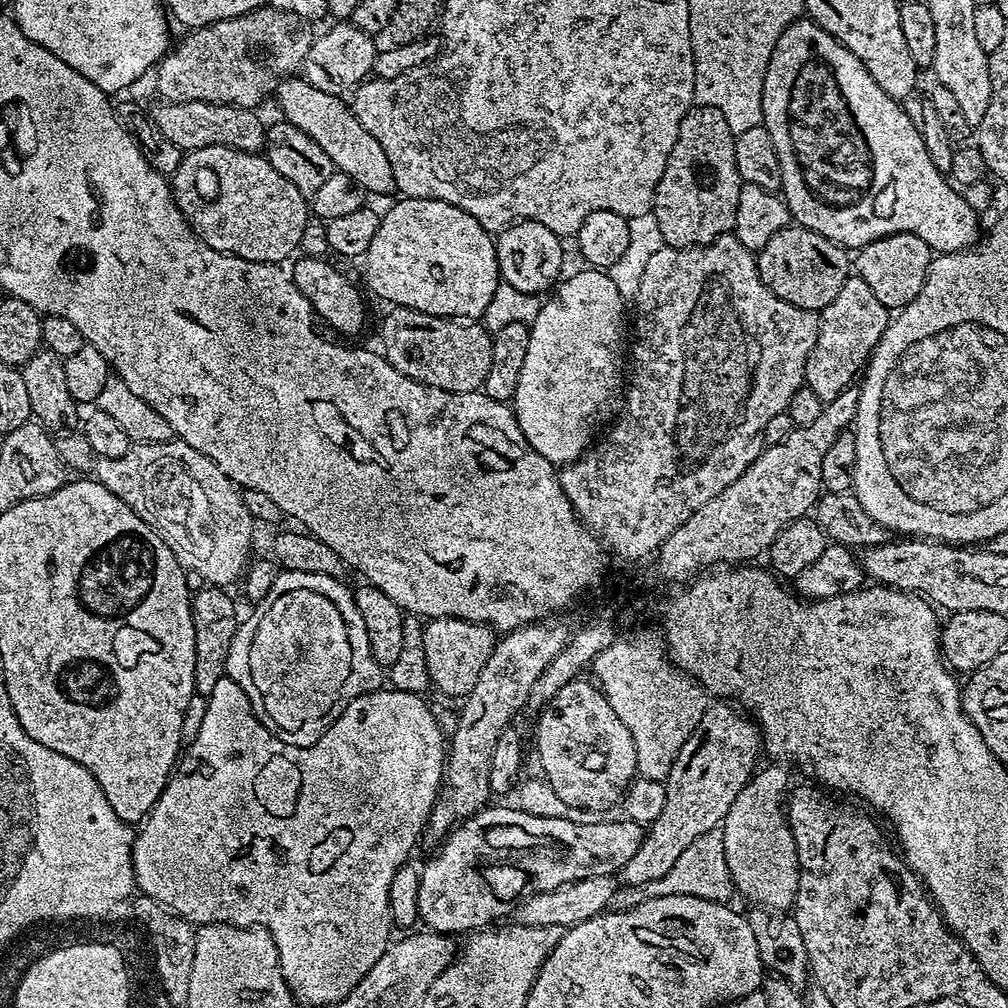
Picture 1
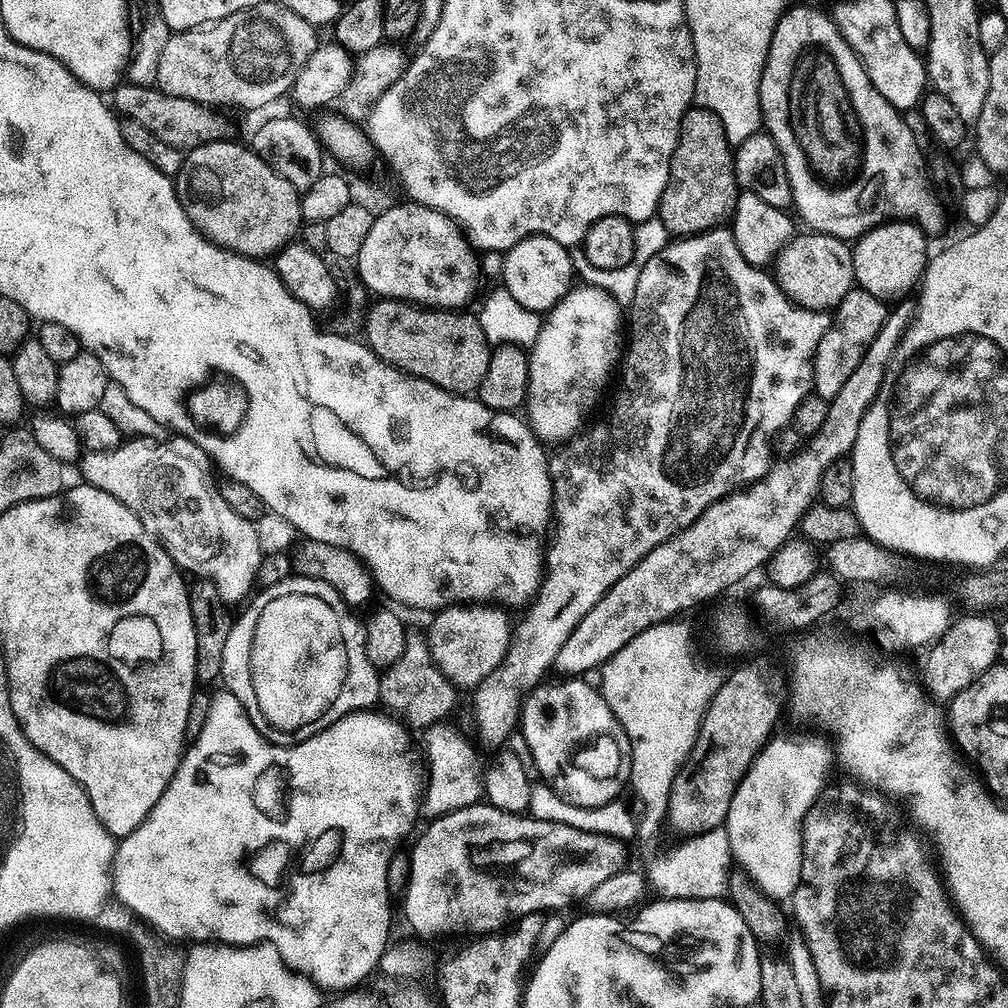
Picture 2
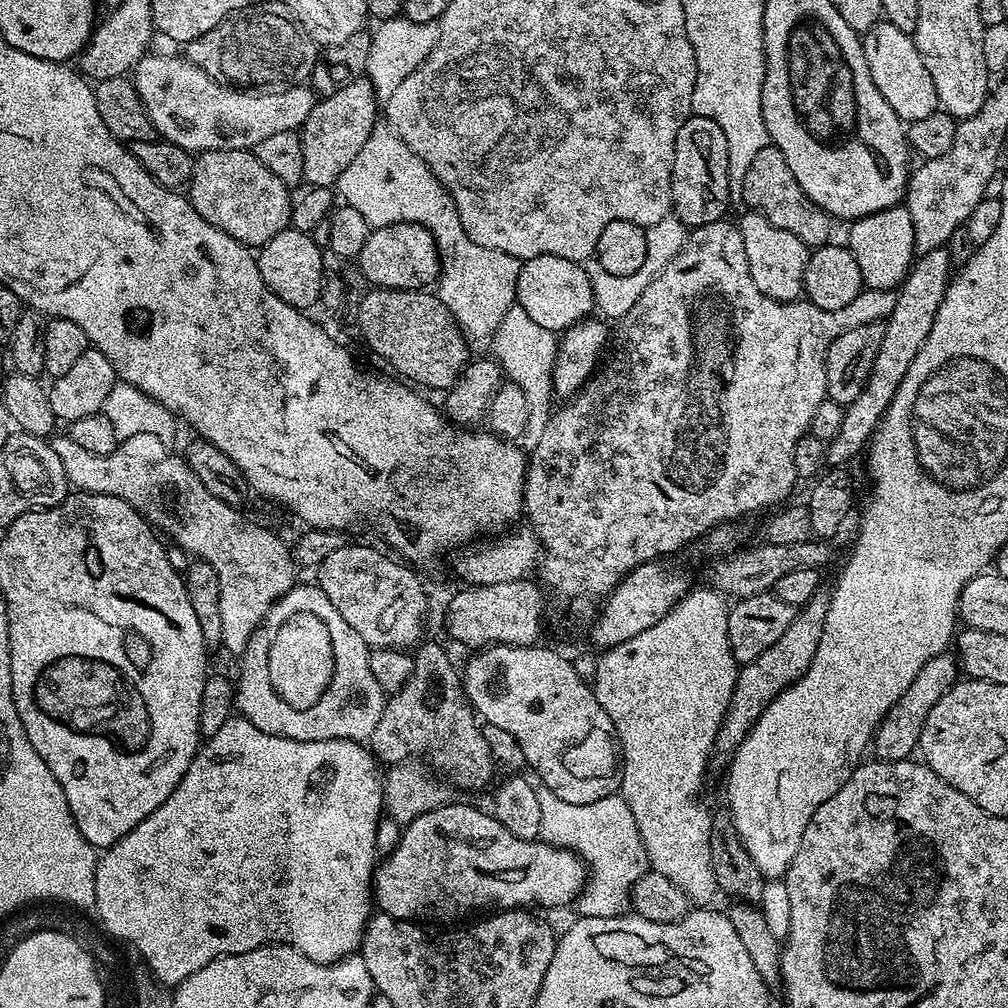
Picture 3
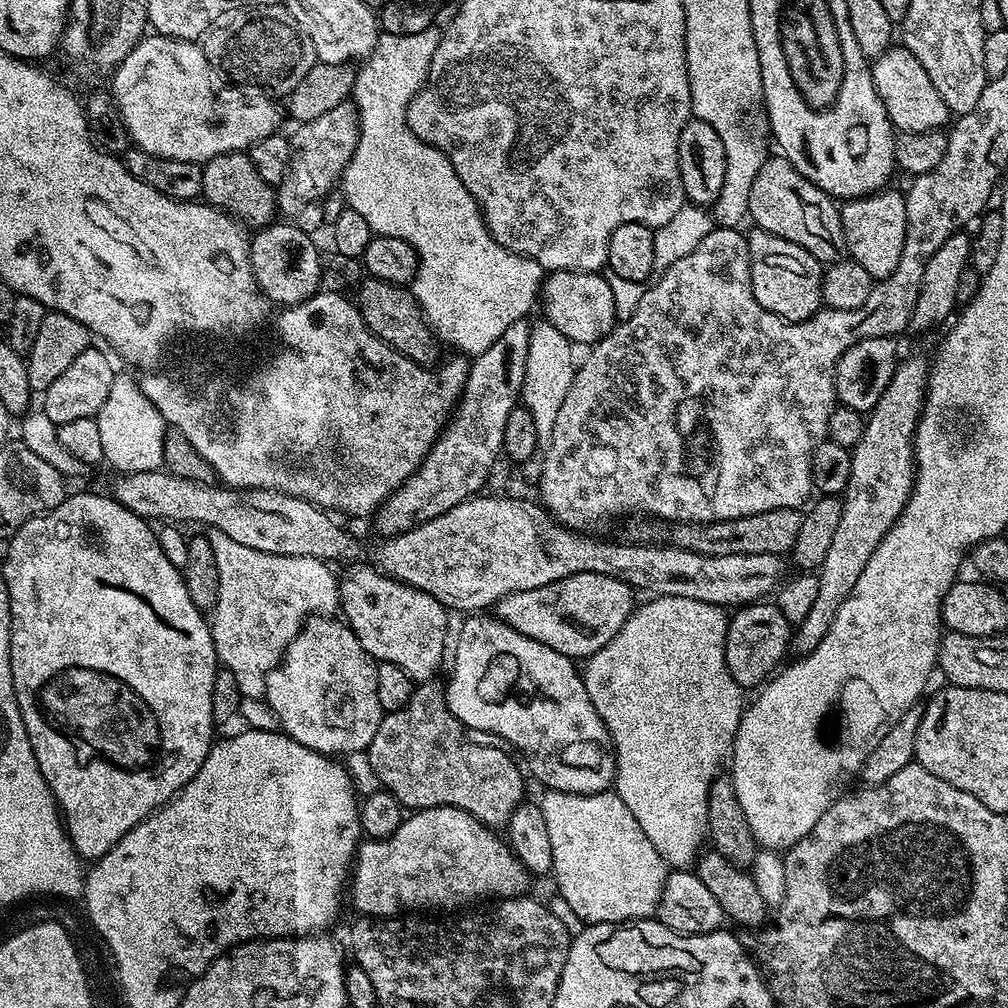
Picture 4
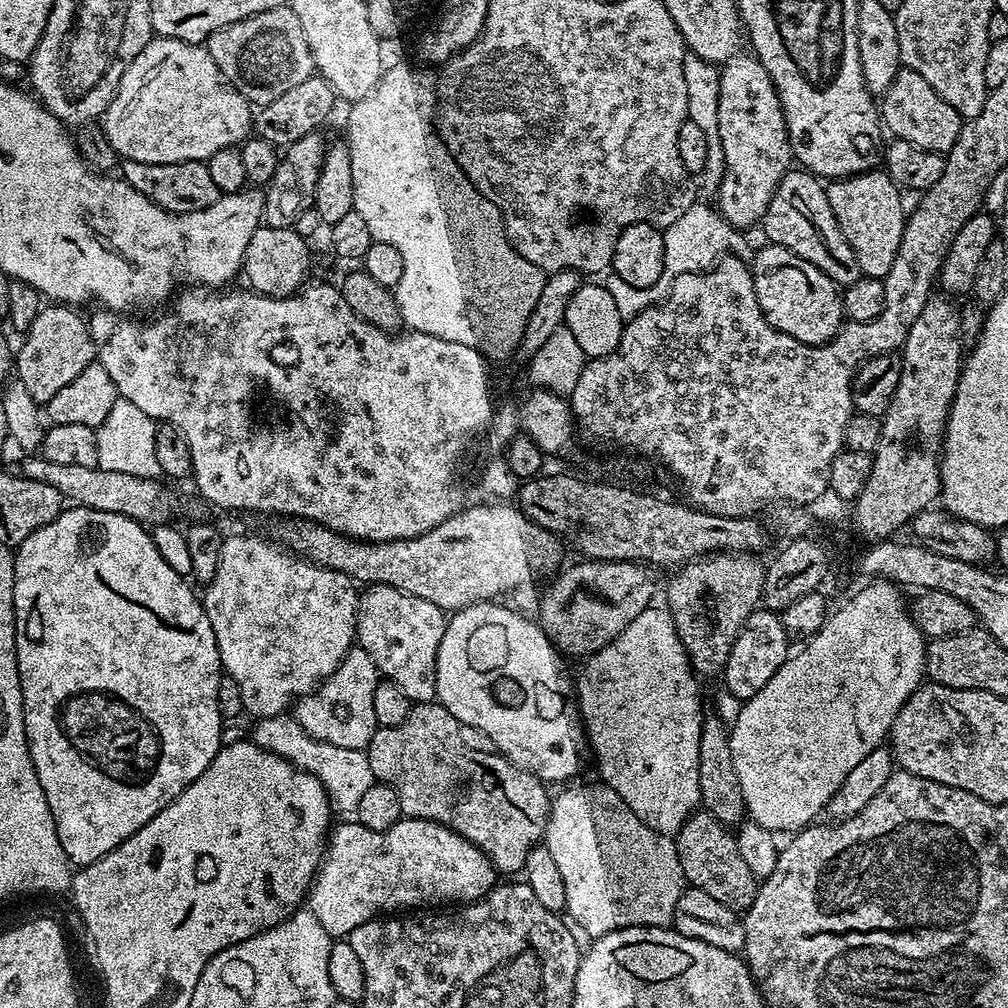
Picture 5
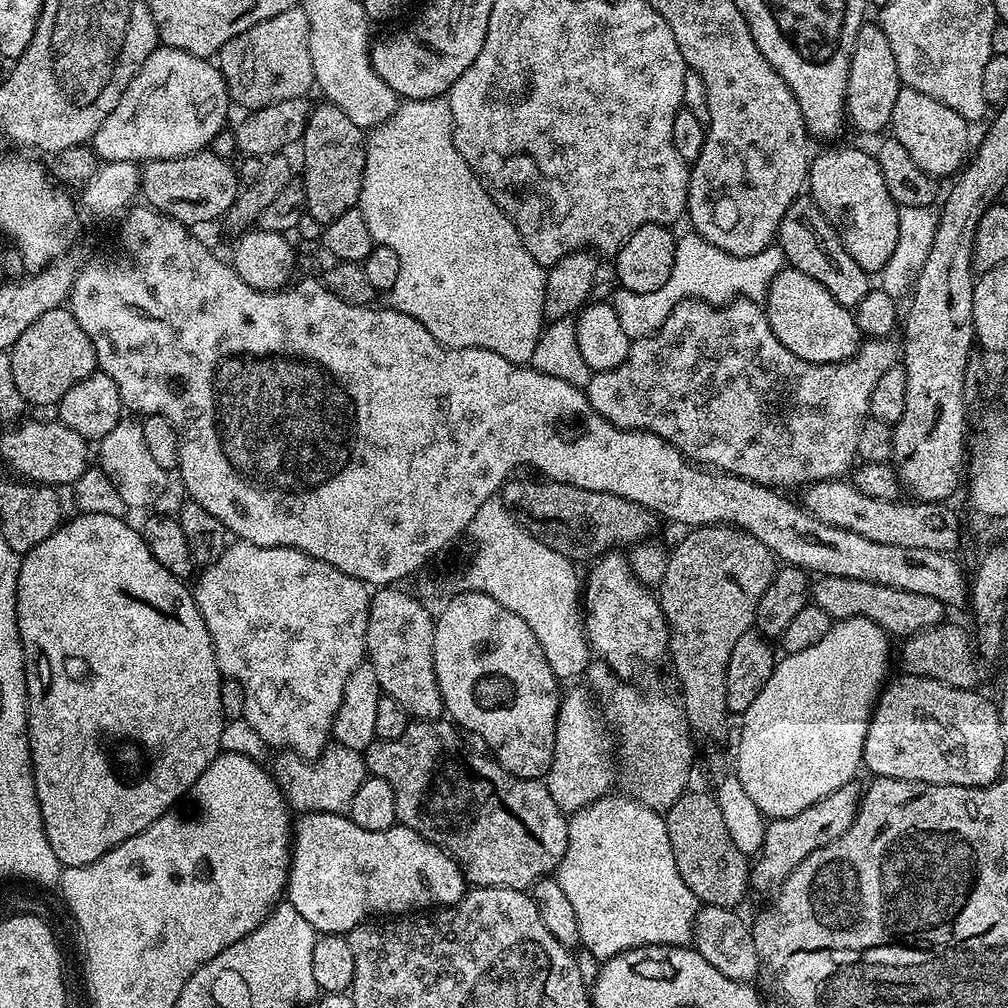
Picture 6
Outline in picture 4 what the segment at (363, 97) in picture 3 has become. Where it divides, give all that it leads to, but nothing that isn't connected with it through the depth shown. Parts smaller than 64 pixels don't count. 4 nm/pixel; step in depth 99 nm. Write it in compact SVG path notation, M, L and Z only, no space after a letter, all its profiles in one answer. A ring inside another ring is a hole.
M345 102L319 118L300 124L297 129L290 136L291 156L287 172L280 184L275 185L276 206L279 215L284 218L295 218L310 203L323 201L341 183L346 166L358 146L360 116L355 103Z

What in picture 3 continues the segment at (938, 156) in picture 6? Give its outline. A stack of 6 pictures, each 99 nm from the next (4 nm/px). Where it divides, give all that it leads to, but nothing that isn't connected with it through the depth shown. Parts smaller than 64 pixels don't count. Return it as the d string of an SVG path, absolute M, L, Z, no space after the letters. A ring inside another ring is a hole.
M879 22L863 33L862 43L870 78L874 78L874 86L878 86L886 102L890 102L890 110L894 110L901 121L927 118L929 114L938 111L938 90L934 90L930 70L926 70L926 62L922 62L922 54L918 54L916 41L909 33L898 30L898 26L893 24Z

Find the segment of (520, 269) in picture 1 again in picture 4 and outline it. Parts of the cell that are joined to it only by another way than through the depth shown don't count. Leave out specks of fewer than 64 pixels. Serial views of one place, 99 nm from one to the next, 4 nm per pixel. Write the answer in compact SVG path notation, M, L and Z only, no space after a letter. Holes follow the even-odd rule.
M548 272L542 285L543 319L562 330L573 345L591 346L600 341L618 323L614 295L604 274L600 272Z

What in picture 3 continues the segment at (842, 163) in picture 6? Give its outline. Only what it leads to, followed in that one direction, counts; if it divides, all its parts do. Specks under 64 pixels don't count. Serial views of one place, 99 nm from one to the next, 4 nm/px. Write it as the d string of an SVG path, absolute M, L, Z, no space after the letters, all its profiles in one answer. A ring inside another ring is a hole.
M897 206L886 210L878 210L878 214L870 214L861 220L851 221L849 228L852 229L848 232L846 247L854 254L854 262L858 262L858 270L864 279L864 288L873 288L883 292L899 289L918 255L916 243L914 242L914 222L910 222L907 207Z

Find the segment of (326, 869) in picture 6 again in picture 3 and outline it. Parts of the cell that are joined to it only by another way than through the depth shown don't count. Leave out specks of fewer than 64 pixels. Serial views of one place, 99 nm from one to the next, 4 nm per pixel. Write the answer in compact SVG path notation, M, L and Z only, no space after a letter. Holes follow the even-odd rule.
M448 802L443 807L436 808L433 812L424 813L406 825L400 834L400 845L386 857L383 864L377 867L374 872L374 904L377 909L390 914L399 920L414 920L420 922L432 922L428 920L452 920L471 908L484 908L487 904L497 904L495 907L500 910L540 910L536 908L564 908L567 904L575 905L580 899L585 883L590 875L585 863L576 853L568 848L556 848L552 844L546 844L537 838L534 840L520 840L502 822L498 822L495 816L484 812L480 808L471 808L468 804L453 804Z

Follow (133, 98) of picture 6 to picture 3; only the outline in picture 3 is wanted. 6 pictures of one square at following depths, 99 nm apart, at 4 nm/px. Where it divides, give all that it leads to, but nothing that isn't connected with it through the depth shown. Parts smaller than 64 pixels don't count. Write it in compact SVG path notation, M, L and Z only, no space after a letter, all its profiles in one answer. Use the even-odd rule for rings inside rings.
M144 55L136 64L130 79L140 95L144 113L156 128L157 137L193 154L216 150L252 150L258 146L258 142L265 141L274 134L299 130L303 128L310 110L314 110L318 99L316 93L308 86L283 90L241 90L210 78L183 55Z

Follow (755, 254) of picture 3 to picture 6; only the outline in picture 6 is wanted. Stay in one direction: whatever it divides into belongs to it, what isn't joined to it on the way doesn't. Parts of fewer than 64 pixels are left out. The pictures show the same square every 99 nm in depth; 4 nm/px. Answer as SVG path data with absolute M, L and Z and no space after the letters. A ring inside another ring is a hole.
M791 266L773 278L766 297L766 315L778 342L806 362L841 364L849 360L862 343L853 309L842 307L822 282L814 282L810 274L802 274Z

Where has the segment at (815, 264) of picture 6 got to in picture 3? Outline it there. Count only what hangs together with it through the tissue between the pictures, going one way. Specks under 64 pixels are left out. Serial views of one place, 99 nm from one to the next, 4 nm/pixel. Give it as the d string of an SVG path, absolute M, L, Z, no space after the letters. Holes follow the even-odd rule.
M775 146L763 148L756 157L754 163L750 165L750 170L746 170L746 178L742 178L742 186L738 190L738 196L748 203L747 207L753 212L762 214L774 226L780 230L787 230L794 234L794 238L801 240L808 245L809 249L815 250L827 243L832 232L833 217L822 211L815 202L798 186L798 178L794 178L794 173L790 166L786 166L786 158Z

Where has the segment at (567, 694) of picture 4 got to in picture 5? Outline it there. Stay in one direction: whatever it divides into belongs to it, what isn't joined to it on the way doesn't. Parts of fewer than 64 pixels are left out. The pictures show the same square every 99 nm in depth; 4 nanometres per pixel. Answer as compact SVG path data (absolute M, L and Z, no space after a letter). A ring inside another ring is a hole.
M500 602L471 604L465 608L459 608L447 617L444 633L442 634L442 646L438 646L438 658L436 659L436 700L446 710L450 710L450 714L454 714L454 718L465 729L477 728L493 744L489 745L499 755L506 757L515 768L526 770L545 782L568 780L571 776L578 775L580 767L584 764L586 733L578 711L574 680L573 677L568 677L568 672L564 669L564 663L566 663L565 657L556 651L552 640L540 629L540 625L535 619L527 620L522 613L515 612L512 608L503 608Z

